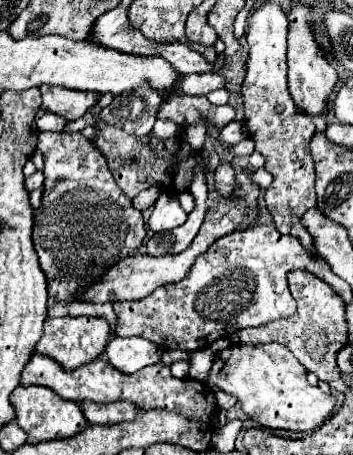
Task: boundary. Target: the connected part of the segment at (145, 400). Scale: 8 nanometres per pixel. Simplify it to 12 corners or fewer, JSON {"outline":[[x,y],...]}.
{"outline":[[33,352],[21,386],[73,402],[125,400],[213,420],[215,394],[163,362],[121,374],[103,358],[65,370]]}

